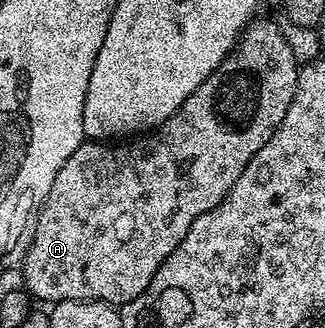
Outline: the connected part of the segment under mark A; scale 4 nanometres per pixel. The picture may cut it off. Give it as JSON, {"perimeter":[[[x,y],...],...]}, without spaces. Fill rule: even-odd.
{"perimeter":[[[252,21],[251,25],[244,30],[239,43],[229,52],[226,60],[209,75],[205,84],[201,84],[197,92],[193,92],[193,96],[189,96],[189,100],[185,100],[185,104],[181,104],[181,108],[177,108],[177,112],[173,112],[173,116],[169,116],[161,125],[126,144],[104,144],[99,140],[85,140],[77,148],[77,152],[73,152],[73,156],[65,160],[61,172],[57,172],[49,196],[39,207],[39,213],[33,223],[33,233],[25,246],[21,263],[24,282],[22,285],[32,299],[39,301],[40,298],[41,301],[47,302],[46,304],[65,300],[81,300],[82,302],[109,302],[116,308],[123,307],[127,302],[141,296],[145,288],[149,288],[157,268],[161,268],[161,264],[174,252],[177,244],[185,240],[193,220],[197,220],[197,216],[209,212],[217,204],[221,204],[221,200],[225,200],[233,184],[237,184],[239,178],[247,173],[249,160],[253,160],[253,156],[261,152],[261,148],[270,140],[273,132],[277,132],[281,120],[285,120],[285,112],[289,112],[289,104],[293,104],[293,96],[297,92],[299,83],[300,63],[295,62],[295,54],[291,51],[291,46],[287,43],[282,28],[275,22],[259,21]]]}

